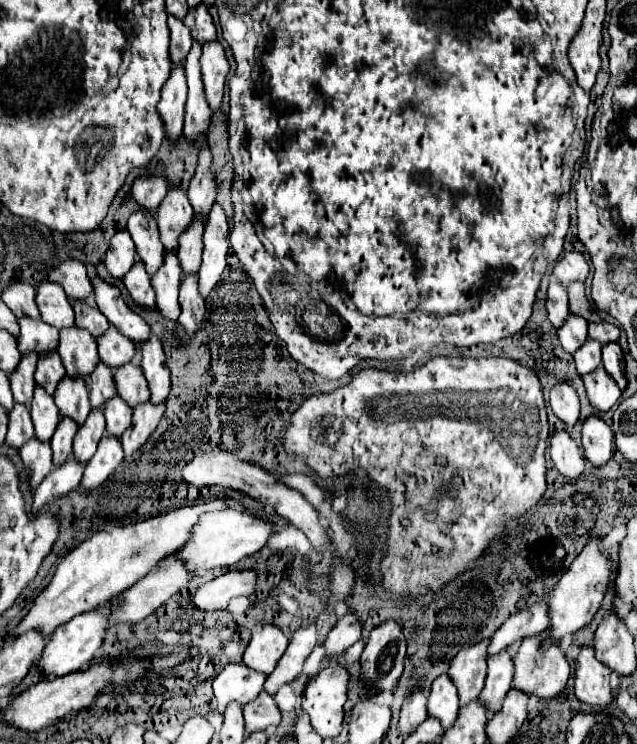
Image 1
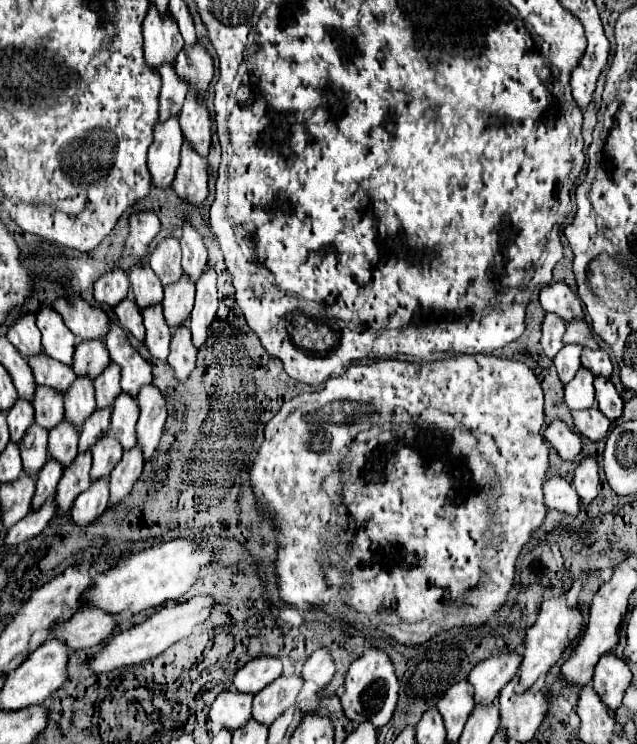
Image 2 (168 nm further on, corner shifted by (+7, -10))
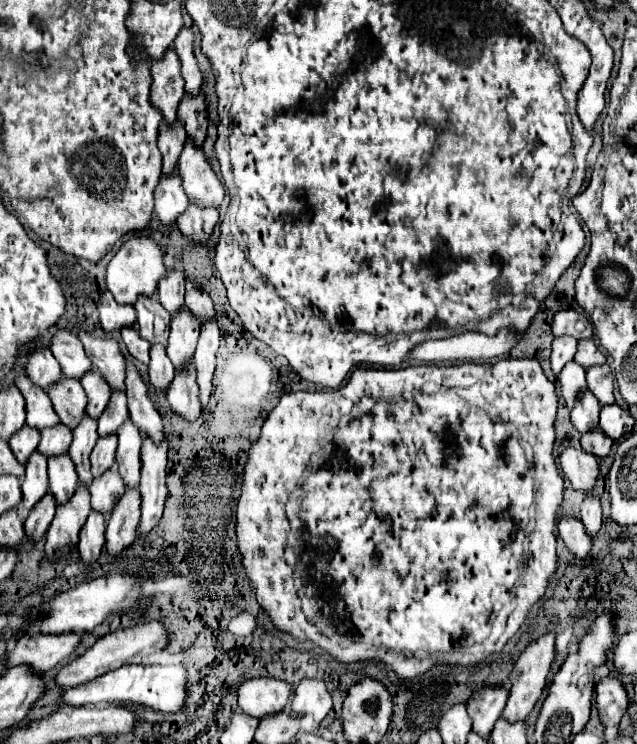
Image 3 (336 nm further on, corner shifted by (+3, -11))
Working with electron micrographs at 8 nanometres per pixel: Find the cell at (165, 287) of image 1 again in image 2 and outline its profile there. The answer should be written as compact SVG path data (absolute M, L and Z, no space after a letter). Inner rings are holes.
M152 307L152 311L144 311L144 325L146 325L146 341L150 355L154 359L166 361L168 357L168 345L172 333L168 331L168 325L164 323L164 315L160 307Z

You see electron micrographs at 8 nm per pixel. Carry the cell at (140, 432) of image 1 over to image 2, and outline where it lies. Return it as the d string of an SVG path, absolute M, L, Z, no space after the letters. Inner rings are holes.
M136 447L132 451L126 451L122 455L122 461L114 467L112 475L110 475L110 503L108 507L118 507L134 489L136 481L140 479L142 473L142 459L140 459L140 451L136 451Z

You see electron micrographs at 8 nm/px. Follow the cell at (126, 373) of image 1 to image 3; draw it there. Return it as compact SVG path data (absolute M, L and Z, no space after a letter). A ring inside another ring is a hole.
M130 418L118 428L118 448L116 464L126 486L136 486L140 480L140 430L130 422Z

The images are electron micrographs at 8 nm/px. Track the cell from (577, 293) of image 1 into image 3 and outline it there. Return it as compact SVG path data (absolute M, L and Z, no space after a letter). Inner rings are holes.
M588 338L588 340L578 340L578 350L576 350L574 360L580 366L590 368L590 366L596 366L596 364L604 364L606 356L600 352L600 348L596 346L596 342L592 338Z

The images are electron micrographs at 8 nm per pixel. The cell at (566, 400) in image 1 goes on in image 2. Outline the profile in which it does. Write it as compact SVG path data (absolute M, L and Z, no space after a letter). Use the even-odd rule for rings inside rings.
M554 421L544 429L546 441L556 449L564 461L576 461L582 451L582 439L576 431L566 427L562 421Z

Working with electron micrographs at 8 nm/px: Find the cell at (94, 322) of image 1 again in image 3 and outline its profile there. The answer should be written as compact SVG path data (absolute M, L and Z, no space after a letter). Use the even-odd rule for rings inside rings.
M96 370L88 372L86 376L82 376L80 382L82 382L82 386L86 390L86 396L88 396L86 412L92 418L98 418L102 414L102 410L106 408L108 400L110 400L110 388L108 388L104 376L100 376Z

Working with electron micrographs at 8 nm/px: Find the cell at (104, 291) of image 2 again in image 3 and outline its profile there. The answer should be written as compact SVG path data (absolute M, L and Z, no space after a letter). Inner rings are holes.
M104 290L104 294L98 300L98 312L100 312L100 324L104 330L116 330L122 326L132 326L136 322L134 306L116 302L108 290Z

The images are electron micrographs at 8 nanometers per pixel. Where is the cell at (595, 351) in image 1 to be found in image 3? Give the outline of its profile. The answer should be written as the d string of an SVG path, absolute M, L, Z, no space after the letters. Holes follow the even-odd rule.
M584 390L584 396L576 402L576 408L572 408L572 424L578 428L578 432L598 428L598 412L600 402L592 396L592 392Z

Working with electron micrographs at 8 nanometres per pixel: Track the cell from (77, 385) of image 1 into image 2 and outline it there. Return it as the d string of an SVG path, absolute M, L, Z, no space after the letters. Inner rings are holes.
M68 421L60 423L60 427L56 427L56 431L50 431L48 435L48 457L56 459L62 465L62 469L68 469L68 465L72 465L72 461L78 455L76 439L76 427L72 427L72 423Z

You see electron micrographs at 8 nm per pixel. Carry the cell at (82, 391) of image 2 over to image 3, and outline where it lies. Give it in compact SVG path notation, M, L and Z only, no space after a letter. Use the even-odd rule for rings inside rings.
M84 414L84 420L80 420L80 424L72 430L72 444L68 448L68 454L72 456L74 464L76 464L76 472L80 482L90 484L92 482L92 474L90 474L90 452L96 444L98 432L96 432L96 420L92 420L88 414Z

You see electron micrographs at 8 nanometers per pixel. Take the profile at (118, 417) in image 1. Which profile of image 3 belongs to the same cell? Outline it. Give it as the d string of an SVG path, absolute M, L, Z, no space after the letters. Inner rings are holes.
M116 464L108 472L104 472L104 476L92 480L90 494L94 510L104 514L112 512L114 502L124 494L124 482L120 480L120 472L116 472Z

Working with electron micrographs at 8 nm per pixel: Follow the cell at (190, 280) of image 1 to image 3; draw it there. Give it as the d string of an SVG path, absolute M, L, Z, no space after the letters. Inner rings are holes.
M188 360L184 368L178 368L174 372L172 384L168 386L168 402L170 410L188 418L196 420L200 410L200 398L198 398L198 388L196 388L196 368L194 362Z

